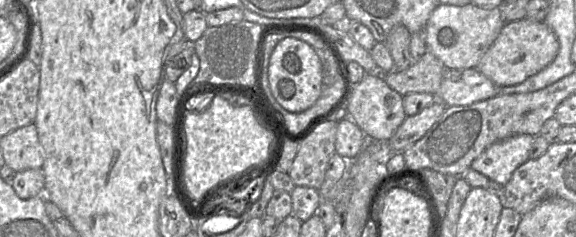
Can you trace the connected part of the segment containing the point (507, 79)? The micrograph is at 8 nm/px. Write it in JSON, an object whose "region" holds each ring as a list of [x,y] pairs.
{"region":[[[524,18],[505,23],[476,68],[499,87],[513,86],[545,68],[554,60],[558,51],[558,39],[544,21]]]}

